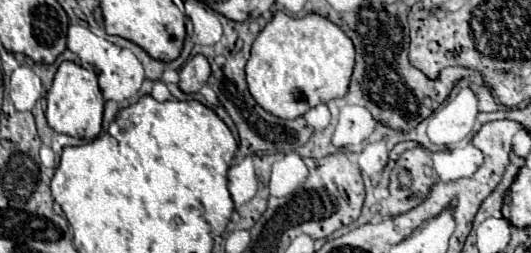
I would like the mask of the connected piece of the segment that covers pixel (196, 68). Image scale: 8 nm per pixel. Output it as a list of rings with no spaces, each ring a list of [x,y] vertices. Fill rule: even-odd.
[[[196,55],[186,61],[186,65],[180,69],[180,83],[178,87],[184,93],[198,93],[202,85],[210,77],[210,65],[204,55]]]

